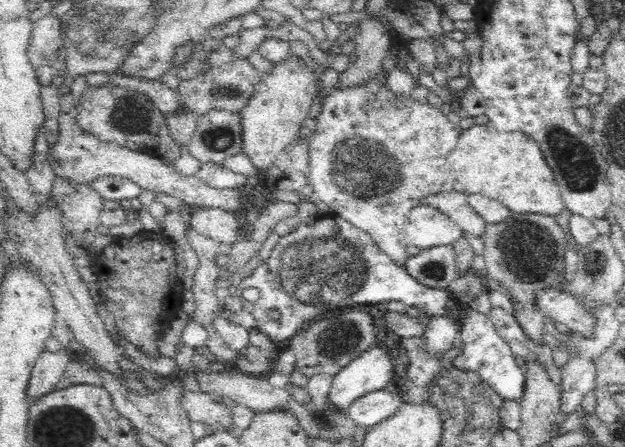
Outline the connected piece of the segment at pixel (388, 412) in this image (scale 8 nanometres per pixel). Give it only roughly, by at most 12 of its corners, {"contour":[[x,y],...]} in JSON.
{"contour":[[377,390],[356,398],[348,416],[373,427],[403,403],[399,391]]}

